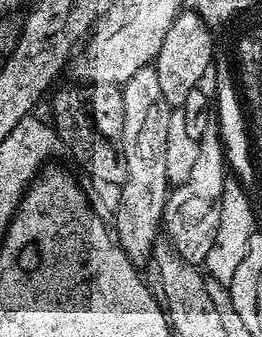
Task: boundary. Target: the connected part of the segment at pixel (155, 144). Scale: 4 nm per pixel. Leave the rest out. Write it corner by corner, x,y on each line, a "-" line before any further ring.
156,66
139,69
121,87
123,109
121,110
121,141
119,150
123,160
123,182
120,184
121,196
117,199
117,216
111,219
111,227
123,253
138,269
144,268
153,257
153,246
159,241
159,234
165,217
165,203
169,200
169,135
173,131
171,117
174,108
167,105
159,86

